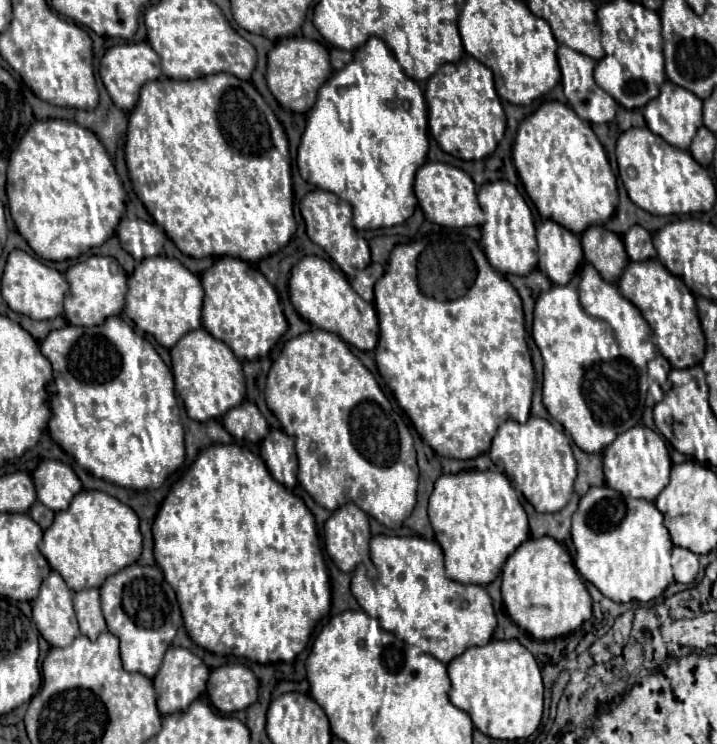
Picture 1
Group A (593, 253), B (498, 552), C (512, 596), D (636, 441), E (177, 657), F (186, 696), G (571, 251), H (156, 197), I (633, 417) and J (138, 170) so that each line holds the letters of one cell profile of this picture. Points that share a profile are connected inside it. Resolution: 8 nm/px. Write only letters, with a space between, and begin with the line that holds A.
A
B
C
D
E F
G
H J
I

